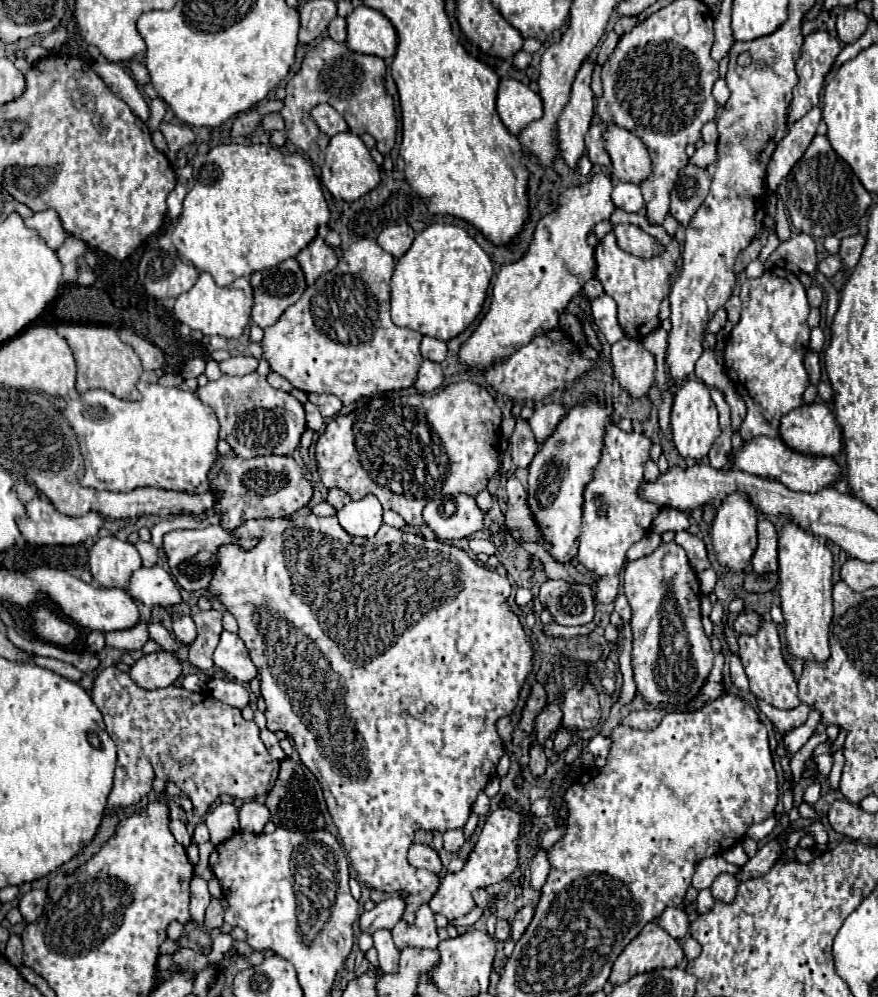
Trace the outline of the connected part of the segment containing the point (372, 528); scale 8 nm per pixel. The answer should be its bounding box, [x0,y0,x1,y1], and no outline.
[337,495,383,537]

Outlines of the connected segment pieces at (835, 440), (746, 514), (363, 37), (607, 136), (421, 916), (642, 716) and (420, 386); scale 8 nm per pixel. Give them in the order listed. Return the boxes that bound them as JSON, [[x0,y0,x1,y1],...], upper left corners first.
[[779,403,841,457],[711,493,757,573],[347,5,397,59],[603,123,651,183],[391,905,439,949],[621,707,665,731],[413,361,443,393]]

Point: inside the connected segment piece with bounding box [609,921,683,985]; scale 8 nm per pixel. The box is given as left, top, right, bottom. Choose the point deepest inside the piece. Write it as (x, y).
(653, 948)

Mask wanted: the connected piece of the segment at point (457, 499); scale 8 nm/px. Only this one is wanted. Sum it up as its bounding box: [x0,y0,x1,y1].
[423,495,483,539]

